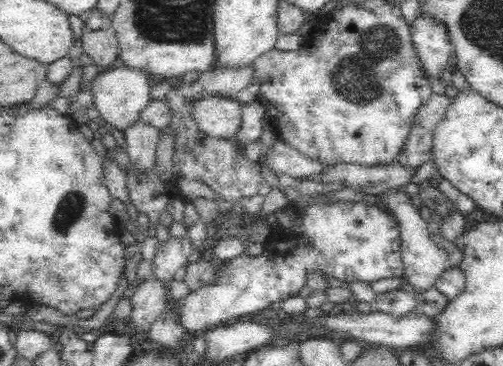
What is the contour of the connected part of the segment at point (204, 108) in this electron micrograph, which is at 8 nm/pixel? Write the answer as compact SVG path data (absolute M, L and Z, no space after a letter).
M204 96L191 108L197 128L215 138L233 138L241 126L242 104L236 98Z

